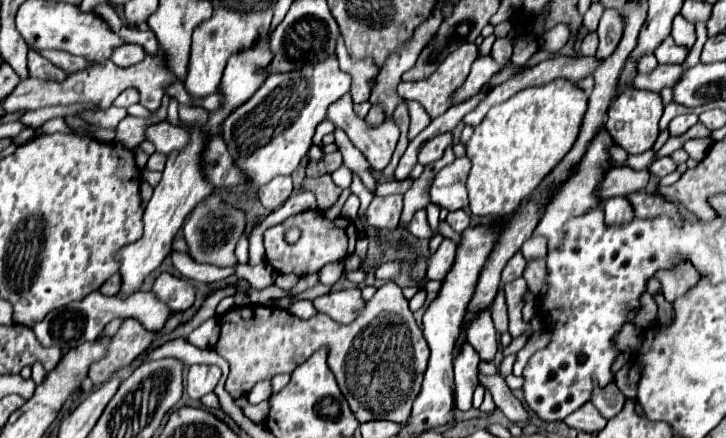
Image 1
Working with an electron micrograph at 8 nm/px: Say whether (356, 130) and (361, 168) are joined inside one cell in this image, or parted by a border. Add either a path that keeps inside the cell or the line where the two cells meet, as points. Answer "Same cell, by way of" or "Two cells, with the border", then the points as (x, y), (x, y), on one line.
Two cells, with the border (336, 128), (342, 129), (347, 134), (351, 143), (363, 153), (371, 169)

